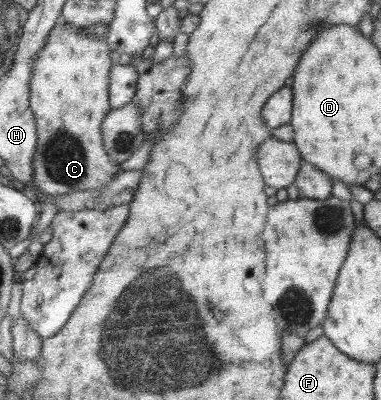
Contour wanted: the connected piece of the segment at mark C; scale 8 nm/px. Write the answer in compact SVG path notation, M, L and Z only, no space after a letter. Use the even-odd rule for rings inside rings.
M62 20L51 30L44 48L36 55L30 97L39 136L35 153L35 182L45 195L57 197L77 191L99 191L117 174L123 173L119 171L119 162L111 160L107 154L103 138L104 119L113 110L110 104L110 83L114 66L111 51L108 40L84 34L77 26Z

